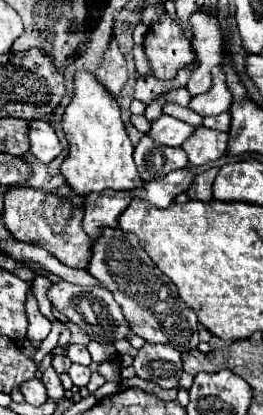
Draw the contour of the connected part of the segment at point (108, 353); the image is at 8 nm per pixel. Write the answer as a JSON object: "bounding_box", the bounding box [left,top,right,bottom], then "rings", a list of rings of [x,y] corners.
{"bounding_box":[87,341,116,364],"rings":[[[90,341],[87,349],[91,355],[92,361],[100,364],[102,361],[113,359],[116,349],[111,342]]]}

